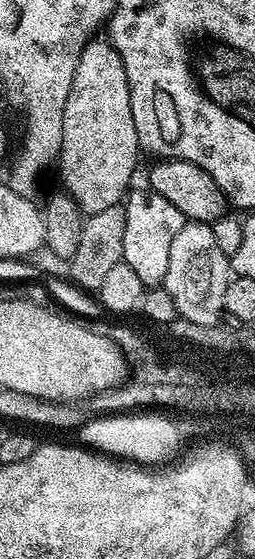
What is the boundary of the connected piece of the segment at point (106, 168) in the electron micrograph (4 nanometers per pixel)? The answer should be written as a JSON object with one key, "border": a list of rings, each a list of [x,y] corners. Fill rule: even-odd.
{"border":[[[102,41],[87,42],[77,60],[73,88],[69,88],[69,100],[65,100],[63,109],[61,148],[57,159],[62,189],[84,215],[120,205],[132,185],[135,165],[141,159],[133,108],[129,104],[125,64],[121,64],[121,56],[117,56],[110,41]]]}

